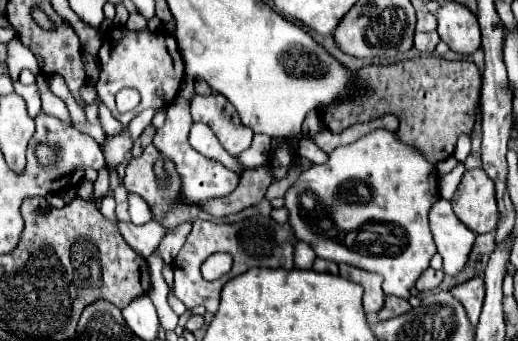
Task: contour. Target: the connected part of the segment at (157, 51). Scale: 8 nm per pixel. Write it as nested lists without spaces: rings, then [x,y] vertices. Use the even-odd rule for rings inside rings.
[[[112,25],[110,29],[104,31],[102,47],[98,51],[98,61],[100,61],[100,79],[96,83],[96,91],[100,91],[102,103],[112,111],[112,115],[124,127],[124,131],[114,135],[112,139],[118,143],[132,143],[132,139],[126,131],[128,123],[144,109],[148,109],[148,107],[164,109],[176,99],[178,87],[182,83],[182,77],[184,77],[184,61],[180,57],[180,51],[178,51],[172,35],[168,37],[166,31],[148,31],[148,29],[130,31],[126,27],[114,27]],[[124,87],[134,87],[142,95],[138,109],[128,111],[128,113],[120,113],[116,109],[116,103],[114,103],[116,93]]]

